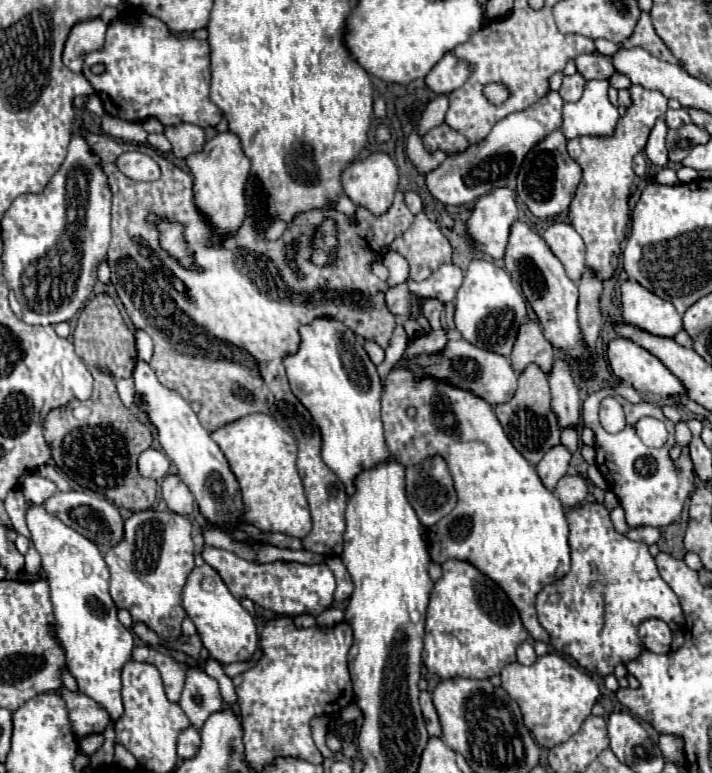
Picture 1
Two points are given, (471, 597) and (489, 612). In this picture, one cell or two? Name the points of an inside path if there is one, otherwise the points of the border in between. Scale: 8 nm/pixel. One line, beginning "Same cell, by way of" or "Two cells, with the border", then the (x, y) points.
Same cell, by way of (482, 601)

